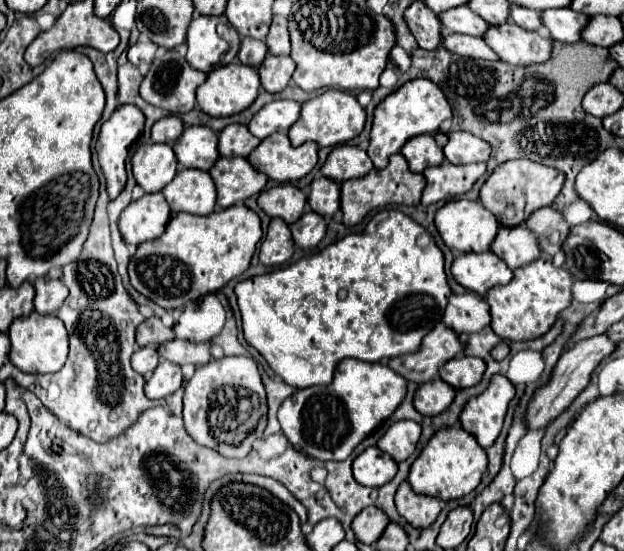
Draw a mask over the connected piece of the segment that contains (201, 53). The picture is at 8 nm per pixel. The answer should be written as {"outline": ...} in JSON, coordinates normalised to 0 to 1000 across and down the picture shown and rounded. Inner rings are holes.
{"outline":[[[314,29],[304,40],[298,109],[321,131],[340,131],[378,105],[385,65],[362,29]]]}

